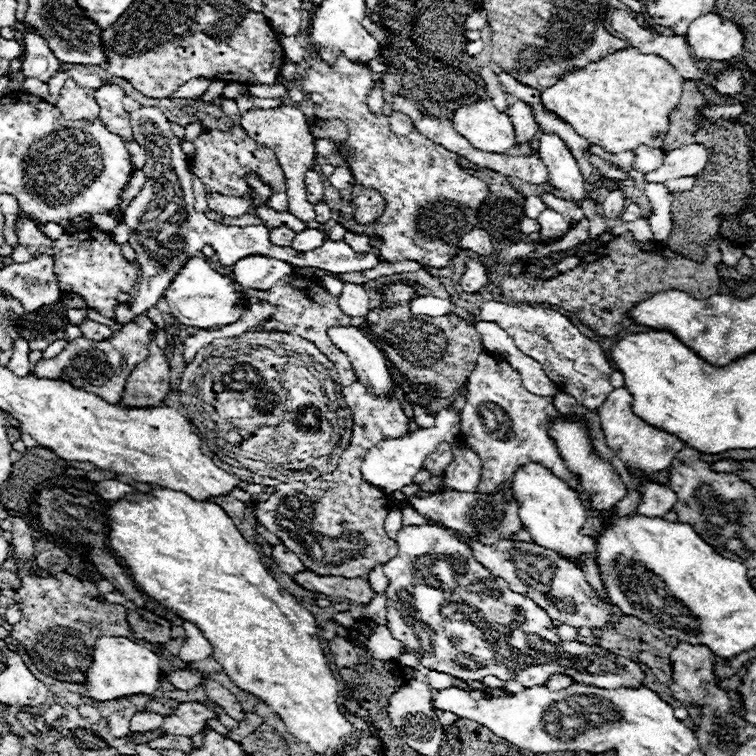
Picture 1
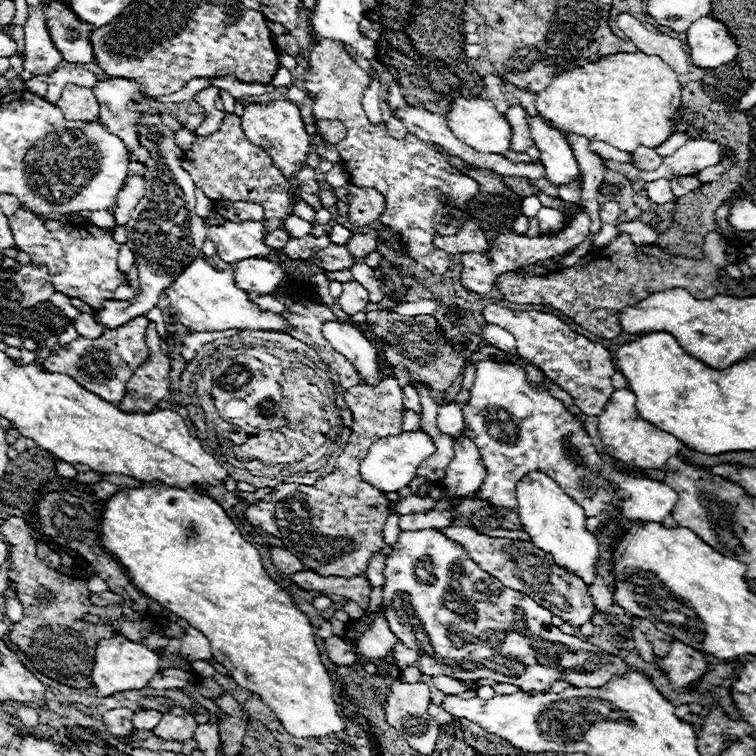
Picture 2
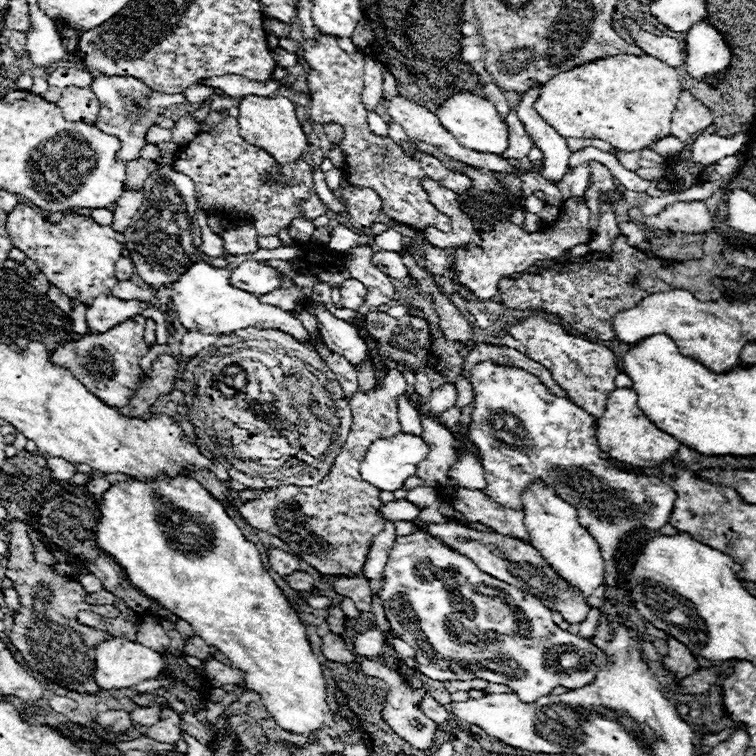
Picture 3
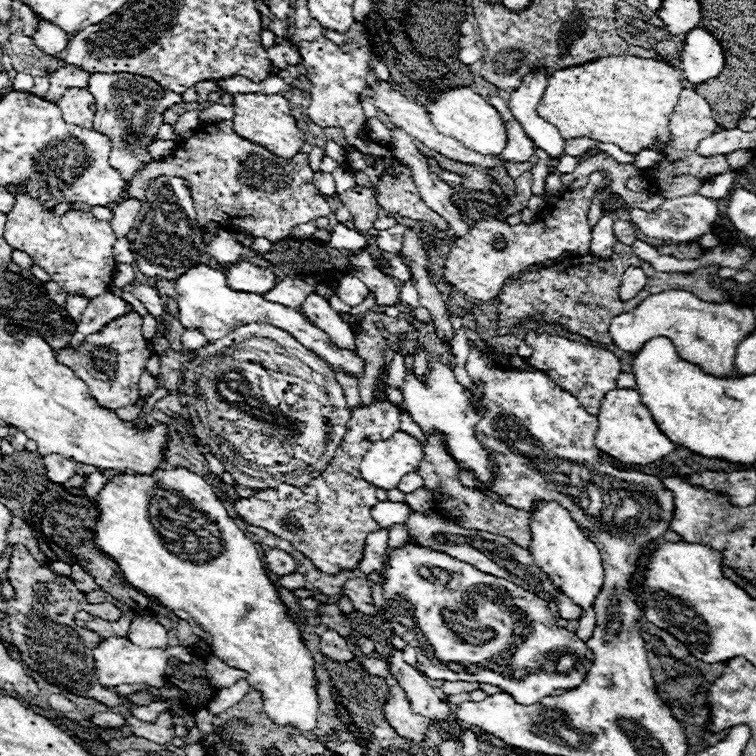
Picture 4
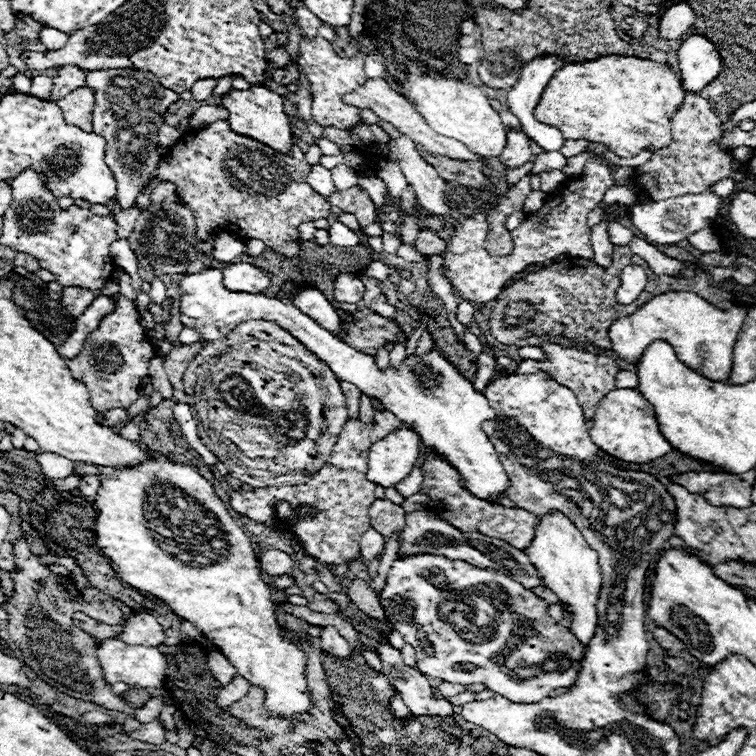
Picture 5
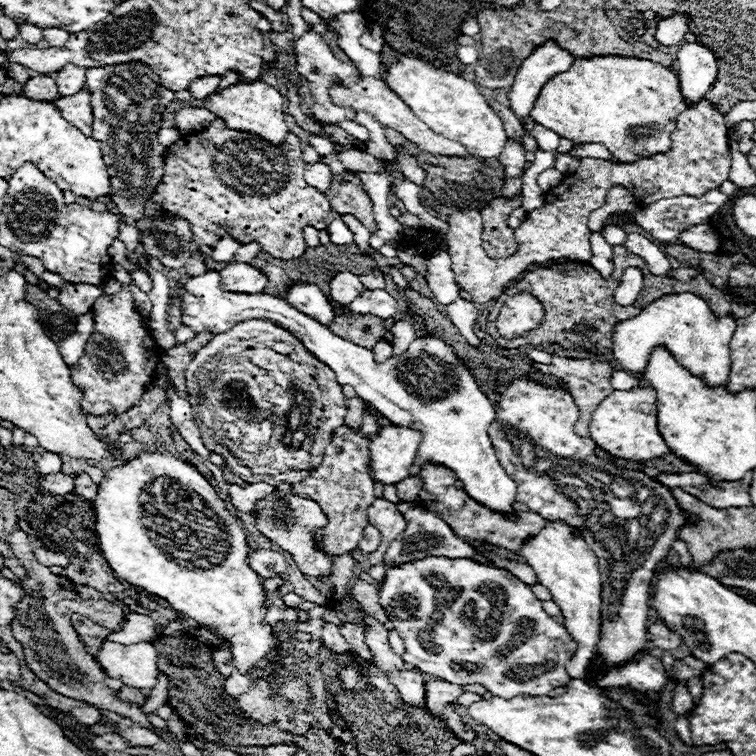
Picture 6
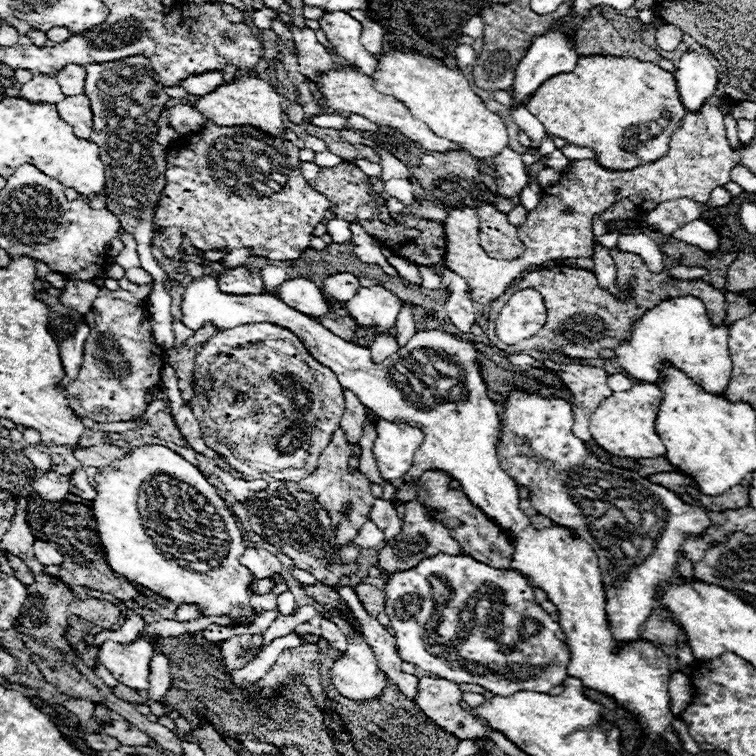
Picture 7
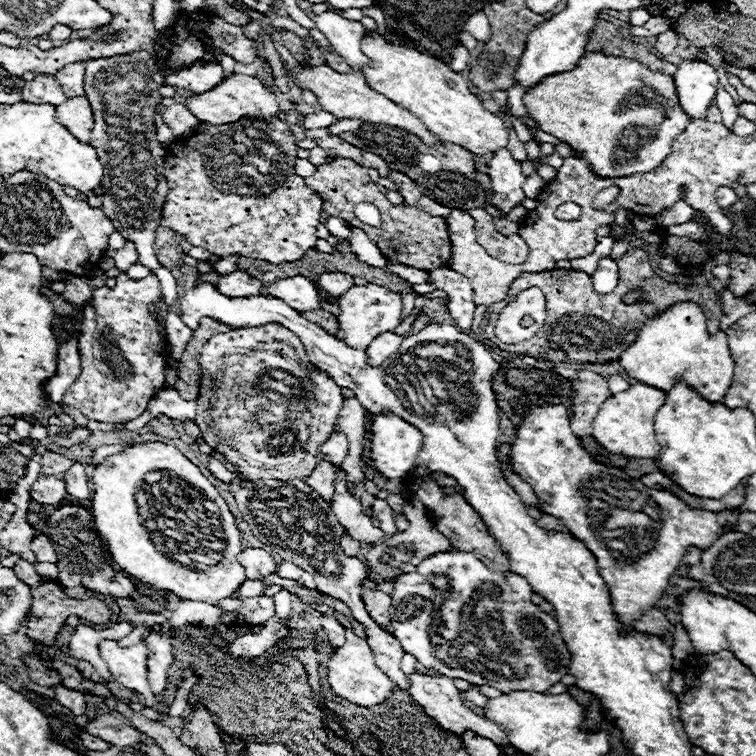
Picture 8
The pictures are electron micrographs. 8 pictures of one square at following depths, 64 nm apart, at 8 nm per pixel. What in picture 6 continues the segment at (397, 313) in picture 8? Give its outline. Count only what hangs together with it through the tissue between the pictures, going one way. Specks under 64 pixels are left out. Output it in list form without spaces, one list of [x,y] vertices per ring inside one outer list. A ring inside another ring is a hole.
[[[364,290],[360,298],[350,302],[346,308],[352,313],[371,314],[386,320],[396,314],[396,306],[398,306],[396,298],[392,298],[386,290]],[[362,298],[364,302],[360,302]]]

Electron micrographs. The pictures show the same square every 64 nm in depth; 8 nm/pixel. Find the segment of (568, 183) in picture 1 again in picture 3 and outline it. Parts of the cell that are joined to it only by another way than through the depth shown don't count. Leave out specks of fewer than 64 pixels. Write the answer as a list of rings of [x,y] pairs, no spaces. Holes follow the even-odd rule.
[[[534,86],[526,92],[518,94],[518,104],[514,106],[520,122],[524,122],[524,128],[532,142],[542,150],[544,154],[544,170],[540,172],[548,180],[560,180],[568,170],[568,158],[570,150],[566,146],[566,138],[562,138],[550,124],[546,124],[538,112],[534,110],[534,102],[540,96],[540,86]]]

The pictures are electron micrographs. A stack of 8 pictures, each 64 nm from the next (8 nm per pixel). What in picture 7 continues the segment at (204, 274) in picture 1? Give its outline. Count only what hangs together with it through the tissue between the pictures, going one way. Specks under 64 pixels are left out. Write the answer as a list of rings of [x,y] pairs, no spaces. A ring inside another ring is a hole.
[[[210,276],[198,278],[186,288],[182,296],[182,322],[192,330],[204,326],[204,322],[212,322],[222,330],[254,322],[280,324],[292,330],[302,340],[310,356],[322,366],[330,368],[340,386],[354,392],[372,414],[384,420],[400,420],[422,430],[424,442],[420,450],[416,450],[412,470],[408,470],[404,480],[414,482],[426,470],[442,470],[452,474],[470,502],[512,538],[512,570],[524,574],[534,588],[544,590],[548,600],[558,608],[558,622],[566,634],[572,654],[568,674],[580,678],[586,688],[612,696],[618,706],[638,720],[642,734],[652,742],[666,746],[668,752],[678,752],[682,748],[682,740],[674,728],[678,716],[670,710],[668,656],[658,644],[642,638],[628,644],[618,644],[612,638],[606,618],[606,594],[594,550],[588,546],[588,542],[580,540],[564,526],[534,529],[530,518],[520,510],[516,482],[500,468],[496,456],[500,416],[496,404],[488,396],[486,382],[482,380],[478,362],[480,350],[472,340],[454,336],[446,330],[422,330],[416,332],[406,346],[388,356],[382,364],[374,364],[370,362],[368,348],[334,336],[322,324],[290,308],[280,298],[272,294],[224,294],[218,290],[216,278]],[[462,394],[468,398],[460,402],[436,404],[436,396]]]

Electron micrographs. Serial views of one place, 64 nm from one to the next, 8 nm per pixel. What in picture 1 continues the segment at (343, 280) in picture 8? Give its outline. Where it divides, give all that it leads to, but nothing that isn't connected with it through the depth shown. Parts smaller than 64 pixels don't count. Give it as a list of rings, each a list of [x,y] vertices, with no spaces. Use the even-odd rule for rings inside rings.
[[[350,282],[344,284],[344,290],[338,296],[338,306],[350,318],[356,318],[356,316],[364,316],[366,318],[370,308],[368,308],[368,296],[366,296],[364,286],[350,284]]]

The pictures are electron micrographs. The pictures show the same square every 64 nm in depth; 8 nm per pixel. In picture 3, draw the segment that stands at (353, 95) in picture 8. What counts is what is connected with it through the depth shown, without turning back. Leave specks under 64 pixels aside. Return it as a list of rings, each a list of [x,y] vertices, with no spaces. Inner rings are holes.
[[[396,96],[392,100],[390,98],[384,98],[382,104],[386,106],[386,110],[392,116],[392,120],[406,130],[406,134],[408,134],[410,140],[420,140],[420,142],[432,144],[432,146],[440,148],[446,156],[450,156],[450,158],[454,158],[458,162],[464,162],[468,166],[474,166],[474,168],[486,168],[486,170],[492,170],[492,172],[508,172],[508,174],[514,172],[514,168],[508,164],[508,160],[504,160],[498,154],[480,154],[480,152],[474,152],[474,150],[464,148],[460,142],[456,142],[456,138],[452,138],[452,134],[446,134],[446,130],[440,126],[440,122],[434,118],[434,114],[430,110],[426,110],[424,106],[414,104],[408,98],[404,98],[404,96]]]

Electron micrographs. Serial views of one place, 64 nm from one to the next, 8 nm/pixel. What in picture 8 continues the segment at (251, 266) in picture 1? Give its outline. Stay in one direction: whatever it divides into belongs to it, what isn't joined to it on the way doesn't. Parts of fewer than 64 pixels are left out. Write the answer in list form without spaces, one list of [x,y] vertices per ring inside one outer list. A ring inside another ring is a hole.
[[[236,270],[236,272],[230,272],[228,276],[220,276],[216,288],[220,290],[220,294],[228,298],[248,298],[248,296],[260,294],[262,282],[242,270]]]

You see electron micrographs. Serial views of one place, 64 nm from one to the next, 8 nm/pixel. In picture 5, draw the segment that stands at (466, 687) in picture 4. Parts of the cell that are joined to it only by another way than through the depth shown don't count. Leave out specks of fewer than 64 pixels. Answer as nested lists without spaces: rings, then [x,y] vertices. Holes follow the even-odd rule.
[[[442,682],[440,686],[432,688],[436,698],[452,698],[452,696],[456,696],[456,694],[460,694],[464,690],[466,690],[466,686],[462,686],[462,684],[450,684],[450,682]]]

